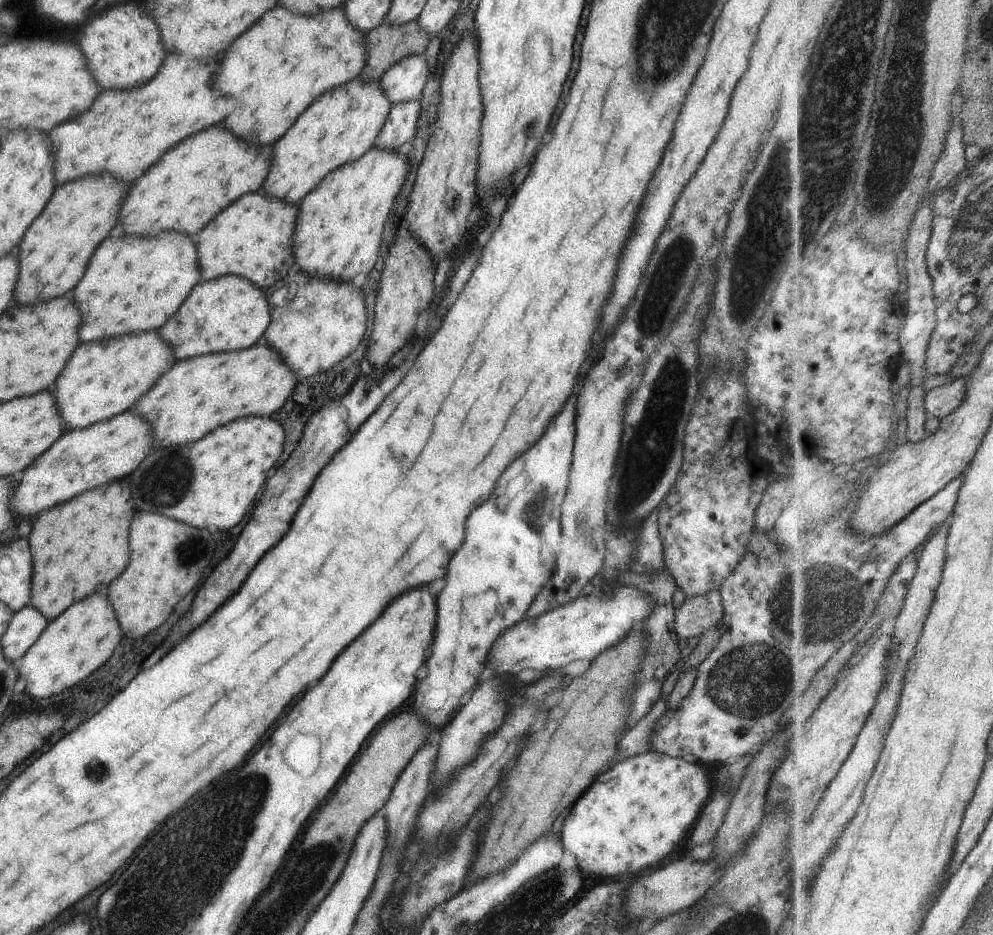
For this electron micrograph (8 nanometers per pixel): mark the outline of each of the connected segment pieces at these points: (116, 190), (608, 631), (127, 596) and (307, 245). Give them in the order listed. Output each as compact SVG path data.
M107 174L83 176L57 186L19 244L21 266L13 298L19 304L37 304L63 296L69 288L73 288L83 276L85 266L99 242L115 226L117 210L125 192L127 186Z
M622 584L616 586L613 598L605 596L579 596L571 602L558 606L540 614L532 620L521 619L507 628L495 644L491 644L487 666L497 674L517 674L523 668L529 670L555 670L557 666L565 666L573 660L591 660L603 648L615 644L631 624L642 624L652 609L652 600L647 593L642 593L636 587Z
M135 512L129 524L129 564L109 584L107 592L122 634L137 638L163 623L173 606L199 582L201 568L205 572L211 562L211 550L215 550L215 540L207 530L191 528L153 512Z
M372 146L359 158L329 172L299 204L297 226L293 232L293 256L297 266L309 276L319 274L319 278L323 276L327 280L335 279L342 283L343 280L349 280L355 288L359 288L377 260L385 221L395 206L409 169L406 156L399 153L399 149L390 151Z

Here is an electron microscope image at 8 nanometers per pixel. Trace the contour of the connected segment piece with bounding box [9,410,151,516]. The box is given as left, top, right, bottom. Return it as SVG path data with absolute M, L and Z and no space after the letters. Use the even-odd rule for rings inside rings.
M125 410L107 418L107 422L95 422L87 428L73 428L63 432L47 450L35 457L33 464L25 468L21 486L11 494L9 508L19 516L35 516L39 510L65 502L71 496L119 480L133 472L151 448L151 428L141 416Z

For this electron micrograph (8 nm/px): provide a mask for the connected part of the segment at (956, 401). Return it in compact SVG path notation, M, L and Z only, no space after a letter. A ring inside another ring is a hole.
M960 377L951 384L931 389L926 396L926 409L929 415L944 419L956 411L966 397L966 377Z

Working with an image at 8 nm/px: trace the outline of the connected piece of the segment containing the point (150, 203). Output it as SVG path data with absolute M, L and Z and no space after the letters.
M209 126L183 142L169 148L153 166L149 166L135 184L131 184L127 198L119 210L119 218L137 212L135 222L125 226L127 234L153 236L161 230L175 230L195 234L213 216L217 216L235 198L255 192L269 168L271 146L255 148L231 136L221 126Z

